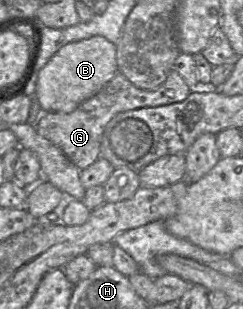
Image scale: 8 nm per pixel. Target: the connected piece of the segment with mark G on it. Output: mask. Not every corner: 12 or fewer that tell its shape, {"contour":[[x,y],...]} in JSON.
{"contour":[[175,70],[155,90],[117,72],[71,113],[43,112],[37,132],[80,169],[100,157],[120,112],[182,102]]}

